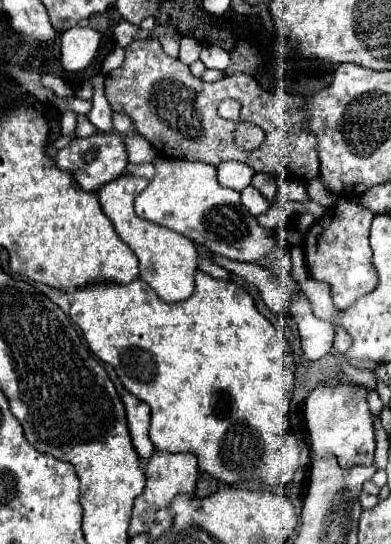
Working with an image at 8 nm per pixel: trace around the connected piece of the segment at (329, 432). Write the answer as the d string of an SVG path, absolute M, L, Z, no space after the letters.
M339 382L339 386L319 384L305 398L305 424L307 424L309 442L311 442L311 454L313 456L317 456L317 458L335 456L337 462L343 468L351 468L351 466L359 466L359 464L363 464L363 466L373 464L375 430L373 430L373 418L371 418L369 406L367 406L367 392L361 386L353 386L353 384L345 384L345 382Z

